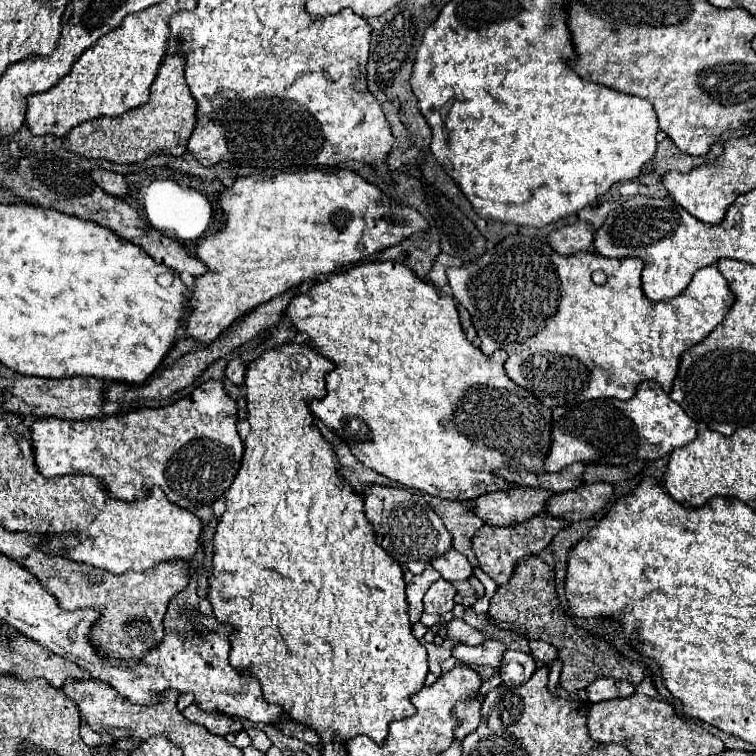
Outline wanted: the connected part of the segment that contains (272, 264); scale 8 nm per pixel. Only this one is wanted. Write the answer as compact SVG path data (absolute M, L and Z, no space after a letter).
M350 168L338 172L312 170L294 174L282 172L278 176L266 178L238 178L232 188L220 194L220 206L228 218L226 226L204 238L194 252L208 266L208 274L196 278L192 300L196 300L198 304L194 304L192 312L186 316L186 330L198 342L212 342L236 318L248 314L274 296L300 286L302 282L328 276L342 266L354 264L388 246L400 244L414 232L430 228L428 220L418 210L390 200L380 188L366 182Z

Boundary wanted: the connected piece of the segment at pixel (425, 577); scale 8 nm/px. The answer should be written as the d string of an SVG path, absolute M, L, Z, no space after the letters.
M426 566L426 570L418 576L412 578L412 582L408 582L406 586L406 596L408 596L408 604L410 604L410 622L416 624L420 622L420 616L424 614L424 608L422 608L422 598L426 594L426 590L436 582L440 580L442 576L432 568L432 566Z

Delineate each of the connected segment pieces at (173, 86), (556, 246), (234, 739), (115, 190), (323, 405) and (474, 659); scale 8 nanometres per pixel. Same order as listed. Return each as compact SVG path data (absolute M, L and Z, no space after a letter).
M164 58L158 76L150 86L148 104L130 110L120 118L98 118L84 122L64 136L62 146L88 160L134 164L154 154L162 156L184 154L192 128L194 128L194 98L190 98L190 90L186 90L182 74L182 58Z
M576 222L576 224L564 226L560 230L554 230L548 236L548 244L552 246L552 250L562 256L590 250L592 240L594 240L594 232L590 226L586 226L586 222Z
M242 730L242 732L236 732L236 734L228 734L226 736L226 740L230 742L230 744L234 744L236 748L246 748L246 746L252 746L252 740L250 740L250 736Z
M94 168L92 170L92 180L106 192L106 194L112 194L112 196L118 196L118 198L124 198L130 190L128 190L128 184L124 180L124 176L116 174L116 172L108 172L108 170L102 170L102 168Z
M388 260L388 262L368 262L360 264L354 268L348 268L346 272L336 272L332 274L330 280L314 284L314 288L308 290L308 294L300 294L292 300L292 304L286 310L286 316L292 320L298 332L308 332L310 336L310 346L314 346L322 356L330 358L336 362L336 370L332 370L326 376L328 382L328 394L326 400L314 400L310 408L314 410L314 416L320 418L330 430L334 430L338 436L342 436L348 444L352 454L368 468L376 470L378 474L390 478L392 482L398 482L408 488L422 490L430 496L446 498L446 500L476 500L482 494L490 494L496 490L510 490L514 484L498 478L494 470L500 468L516 468L516 470L526 470L526 472L538 472L546 474L544 470L544 460L550 450L550 432L552 432L552 410L544 406L538 398L522 390L518 384L514 384L506 372L504 372L504 362L508 354L504 350L494 352L492 356L486 356L476 348L464 334L460 322L458 322L458 312L452 296L436 288L434 284L422 282L406 264Z
M486 640L478 646L466 646L458 644L452 650L452 656L458 662L470 664L470 666L492 666L498 668L502 662L502 654L506 652L506 646L500 640Z

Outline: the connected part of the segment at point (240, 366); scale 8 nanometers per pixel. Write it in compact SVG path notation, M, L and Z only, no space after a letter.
M236 356L234 360L230 360L230 362L228 362L226 376L228 376L230 380L242 380L244 372L246 372L246 366L244 366L244 362L240 360L240 356Z

